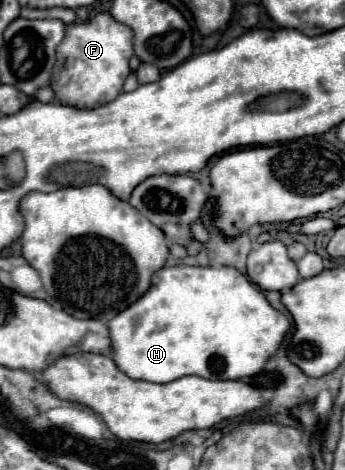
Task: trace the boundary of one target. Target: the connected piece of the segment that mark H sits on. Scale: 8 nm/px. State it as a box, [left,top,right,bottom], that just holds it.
[108,264,288,384]

